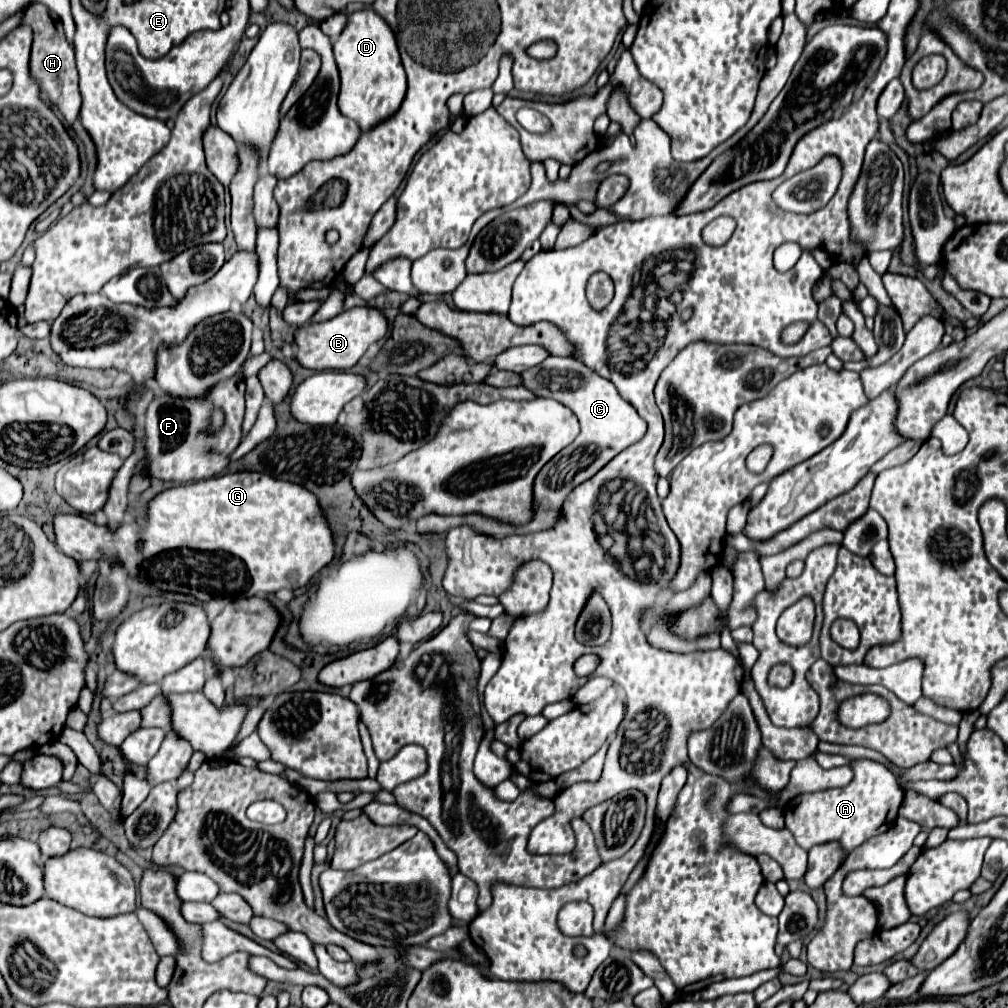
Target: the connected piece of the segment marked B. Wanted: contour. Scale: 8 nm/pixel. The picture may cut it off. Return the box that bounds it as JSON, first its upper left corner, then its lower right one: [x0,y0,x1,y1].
[296,306,388,370]

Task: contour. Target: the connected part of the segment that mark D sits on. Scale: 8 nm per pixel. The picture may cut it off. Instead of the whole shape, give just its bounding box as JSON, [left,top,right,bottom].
[334,8,406,132]

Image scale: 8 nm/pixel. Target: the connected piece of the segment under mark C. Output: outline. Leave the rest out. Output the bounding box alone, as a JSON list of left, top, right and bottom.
[522,356,646,534]

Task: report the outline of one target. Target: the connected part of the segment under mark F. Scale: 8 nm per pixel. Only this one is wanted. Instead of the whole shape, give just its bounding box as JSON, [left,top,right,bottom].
[146,376,244,484]

